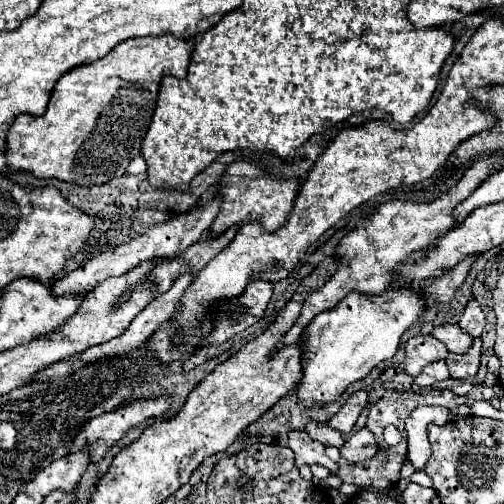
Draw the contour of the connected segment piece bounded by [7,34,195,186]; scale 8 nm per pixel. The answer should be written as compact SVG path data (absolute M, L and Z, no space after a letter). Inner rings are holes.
M163 34L163 38L131 38L131 42L121 42L115 46L115 50L111 50L111 54L103 56L99 62L91 62L91 66L77 66L75 70L63 74L63 78L59 78L55 84L45 114L39 118L19 114L15 118L7 134L7 164L11 170L33 172L37 178L79 182L79 186L103 184L111 178L123 176L133 156L141 150L149 120L155 112L161 78L167 74L185 78L191 64L193 44L193 40L179 42L179 38L171 38L171 34Z

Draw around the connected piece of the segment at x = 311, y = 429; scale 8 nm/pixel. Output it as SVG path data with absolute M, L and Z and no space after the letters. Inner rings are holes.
M317 420L309 422L305 430L313 440L317 440L317 442L321 442L325 446L337 446L339 448L345 442L345 436L339 430L331 428L327 422L317 422Z

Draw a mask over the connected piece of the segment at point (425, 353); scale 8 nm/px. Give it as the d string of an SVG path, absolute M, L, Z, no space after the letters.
M431 334L415 336L405 344L405 372L409 376L417 376L427 364L445 360L449 350Z

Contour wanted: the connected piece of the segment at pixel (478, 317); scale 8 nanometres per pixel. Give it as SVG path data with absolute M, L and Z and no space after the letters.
M469 300L463 314L461 314L461 320L459 320L459 326L465 334L471 334L471 338L477 338L481 336L483 328L485 328L485 314L481 312L477 300Z

